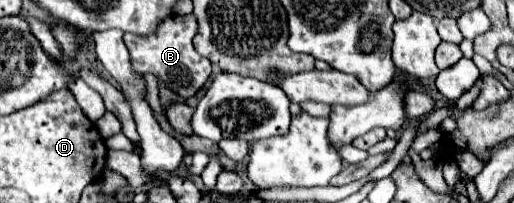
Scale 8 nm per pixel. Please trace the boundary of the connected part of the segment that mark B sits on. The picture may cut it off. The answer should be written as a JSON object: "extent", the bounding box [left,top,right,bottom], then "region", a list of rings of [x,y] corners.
{"extent":[127,16,211,98],"region":[[[167,16],[159,28],[149,36],[137,36],[127,34],[127,48],[131,54],[131,68],[133,72],[145,74],[151,72],[153,76],[159,76],[173,92],[177,92],[183,98],[191,98],[209,78],[211,74],[211,62],[193,48],[193,36],[195,36],[195,16]]]}

